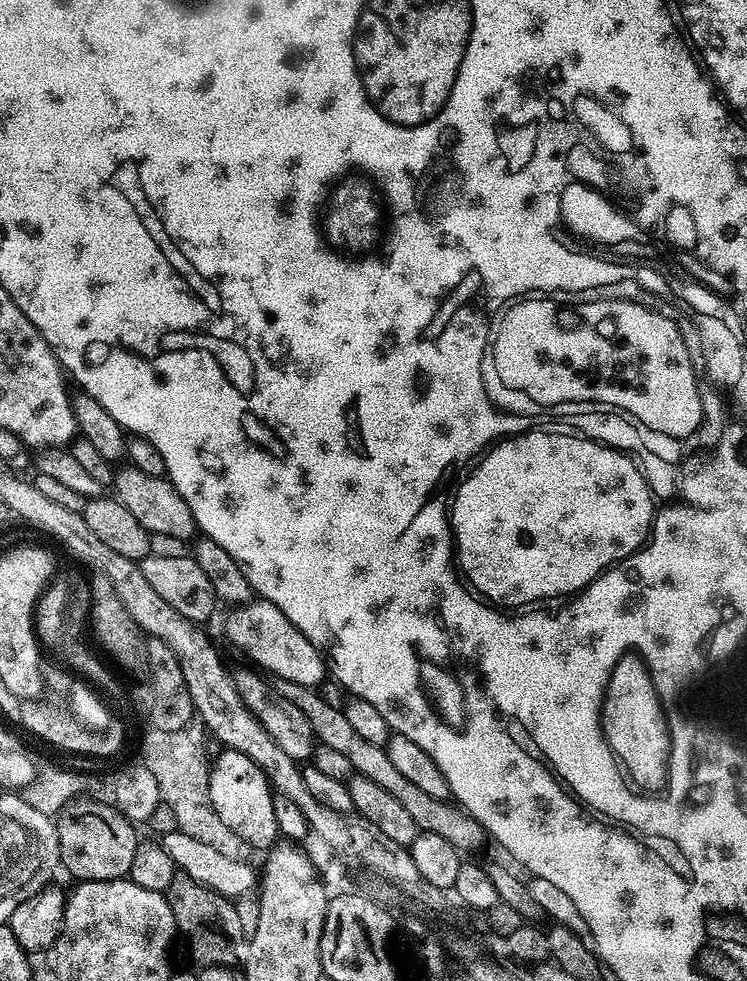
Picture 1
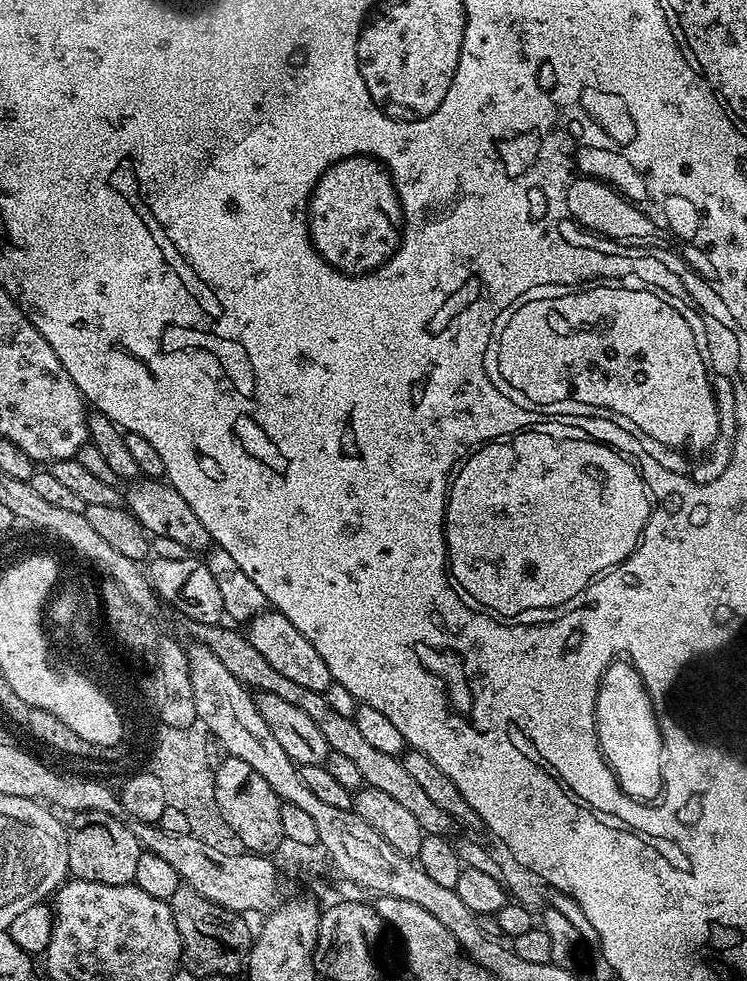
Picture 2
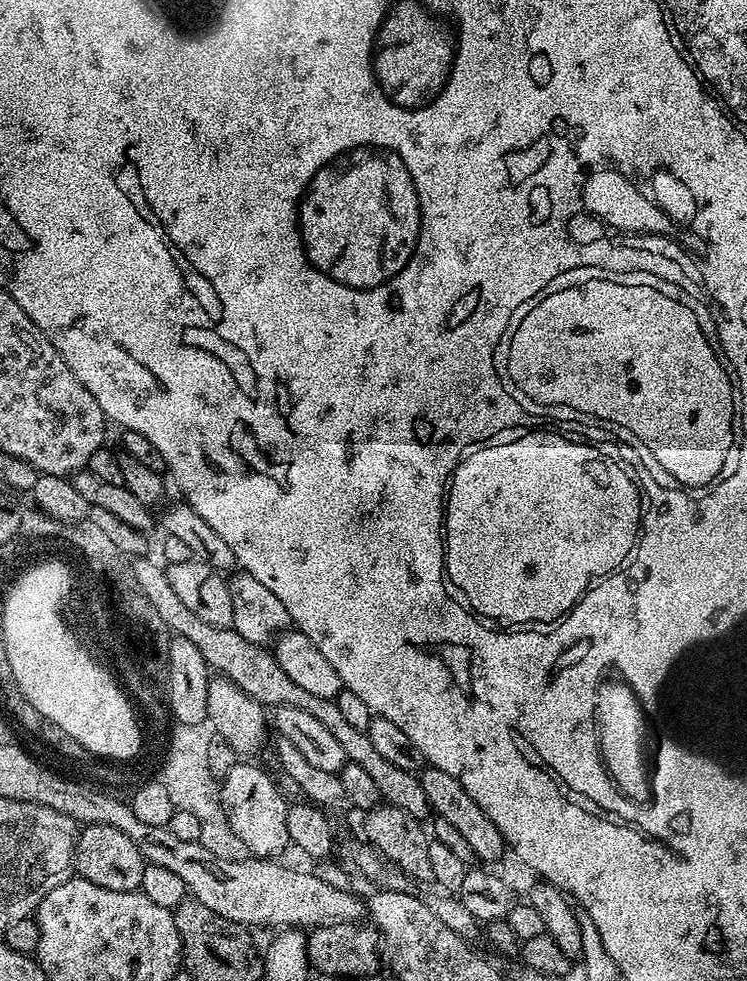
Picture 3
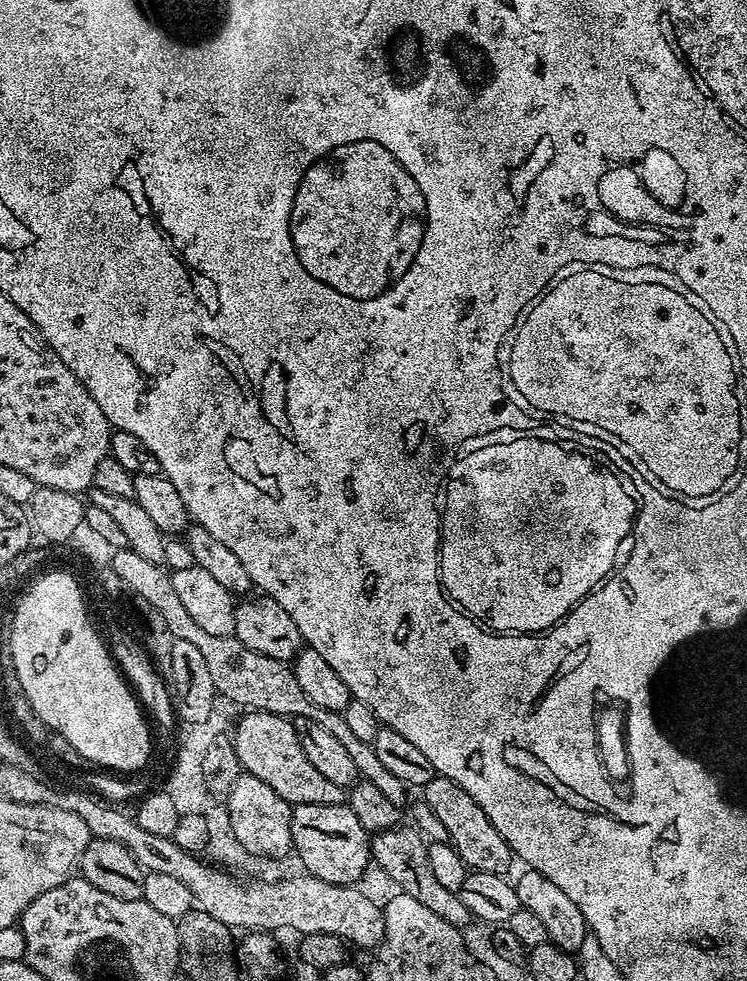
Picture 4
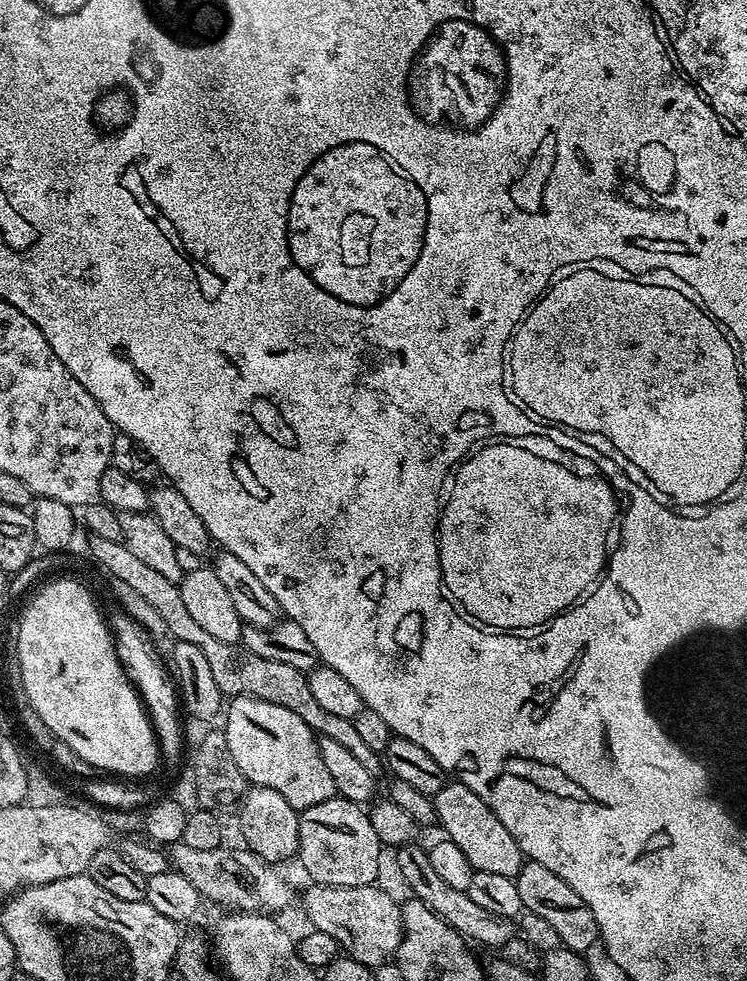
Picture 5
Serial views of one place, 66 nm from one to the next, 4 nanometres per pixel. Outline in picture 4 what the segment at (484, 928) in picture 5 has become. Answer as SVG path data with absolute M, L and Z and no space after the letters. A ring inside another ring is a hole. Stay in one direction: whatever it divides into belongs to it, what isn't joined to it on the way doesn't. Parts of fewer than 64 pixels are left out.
M397 826L378 831L371 837L370 856L375 867L377 864L397 884L396 888L401 893L422 902L438 918L444 919L458 929L467 929L467 924L473 923L474 917L470 914L470 910L466 910L459 892L448 892L446 886L438 882L434 869L430 866L429 841L417 827L404 827Z

